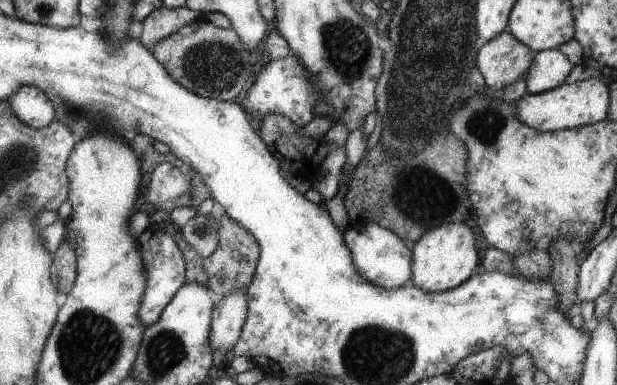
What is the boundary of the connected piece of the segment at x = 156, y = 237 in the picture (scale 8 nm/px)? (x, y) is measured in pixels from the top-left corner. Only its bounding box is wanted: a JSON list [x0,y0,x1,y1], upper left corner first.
[138,224,187,327]

